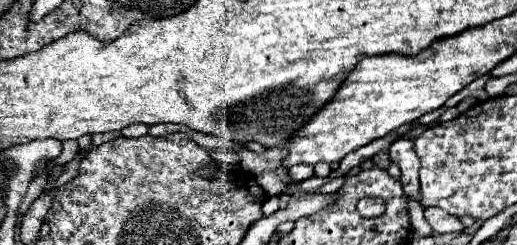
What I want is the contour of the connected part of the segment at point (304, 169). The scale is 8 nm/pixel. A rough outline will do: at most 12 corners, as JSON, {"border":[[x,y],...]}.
{"border":[[294,165],[292,179],[304,181],[314,175],[310,165]]}

